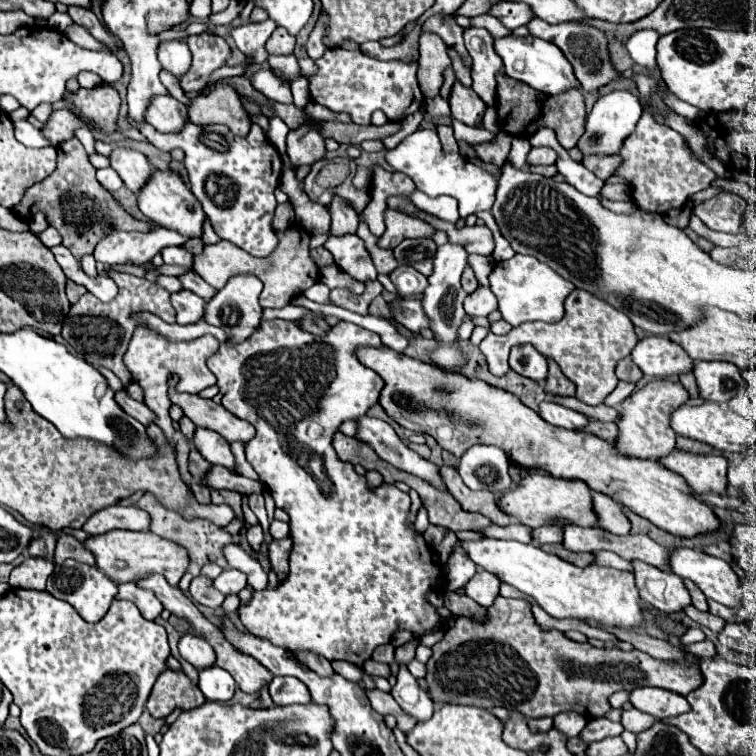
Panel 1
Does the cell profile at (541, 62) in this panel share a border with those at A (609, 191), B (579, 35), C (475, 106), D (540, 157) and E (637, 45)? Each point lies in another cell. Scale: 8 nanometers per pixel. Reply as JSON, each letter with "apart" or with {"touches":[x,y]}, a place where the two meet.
{"A":"apart","B":{"touches":[564,55]},"C":"apart","D":"apart","E":"apart"}

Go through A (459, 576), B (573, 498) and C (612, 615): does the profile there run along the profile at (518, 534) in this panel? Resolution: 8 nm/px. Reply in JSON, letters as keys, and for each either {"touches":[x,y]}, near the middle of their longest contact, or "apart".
{"A":"apart","B":{"touches":[524,524]},"C":{"touches":[509,539]}}

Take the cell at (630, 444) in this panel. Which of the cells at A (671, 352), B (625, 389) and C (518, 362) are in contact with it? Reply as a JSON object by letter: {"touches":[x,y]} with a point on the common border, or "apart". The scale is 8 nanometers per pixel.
{"A":{"touches":[661,378]},"B":{"touches":[625,399]},"C":"apart"}

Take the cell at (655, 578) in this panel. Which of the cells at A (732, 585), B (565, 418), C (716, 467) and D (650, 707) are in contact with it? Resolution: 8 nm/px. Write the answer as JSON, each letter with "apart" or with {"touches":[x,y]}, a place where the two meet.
{"A":{"touches":[676,573]},"B":"apart","C":"apart","D":"apart"}

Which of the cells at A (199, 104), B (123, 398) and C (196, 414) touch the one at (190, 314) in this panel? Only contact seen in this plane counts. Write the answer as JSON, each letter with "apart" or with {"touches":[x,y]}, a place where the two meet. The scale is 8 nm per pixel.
{"A":"apart","B":"apart","C":"apart"}

